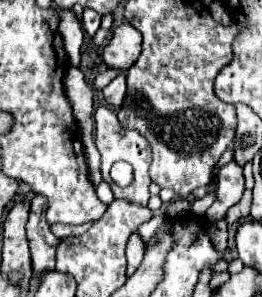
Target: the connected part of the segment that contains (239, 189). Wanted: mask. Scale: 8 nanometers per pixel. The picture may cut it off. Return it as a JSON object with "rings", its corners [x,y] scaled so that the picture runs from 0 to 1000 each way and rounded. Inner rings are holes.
{"rings":[[[882,542],[859,562],[836,569],[836,636],[828,636],[828,677],[790,704],[782,731],[798,751],[821,751],[859,731],[866,704],[897,690],[935,636],[935,603],[927,603],[927,569]]]}

